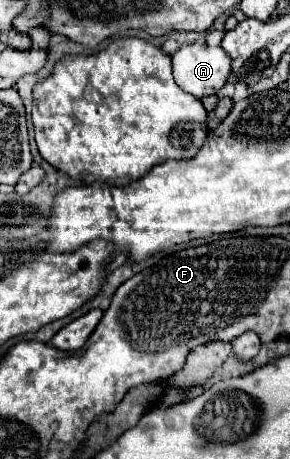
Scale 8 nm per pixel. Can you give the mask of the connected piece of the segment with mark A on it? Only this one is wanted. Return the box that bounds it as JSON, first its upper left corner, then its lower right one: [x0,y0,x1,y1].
[172,42,232,98]

